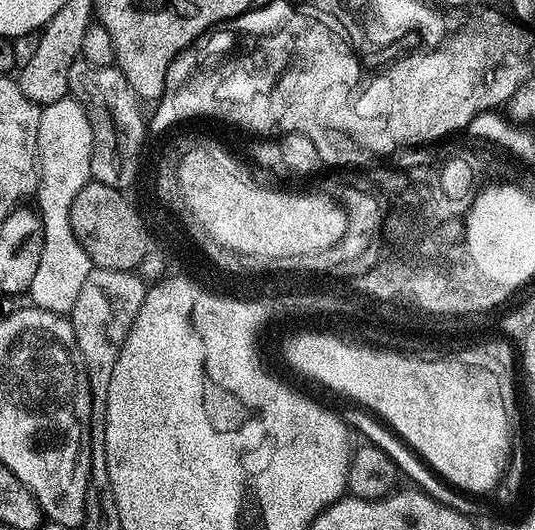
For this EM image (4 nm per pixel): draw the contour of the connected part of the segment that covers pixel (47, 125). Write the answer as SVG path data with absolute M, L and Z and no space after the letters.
M73 97L45 104L38 130L36 192L36 210L42 216L44 229L44 249L40 253L36 277L32 277L28 299L33 306L57 315L66 315L72 311L81 286L92 268L88 253L84 253L84 249L76 241L70 225L72 201L84 184L91 182L91 153L92 127L88 125L88 117L81 105Z

